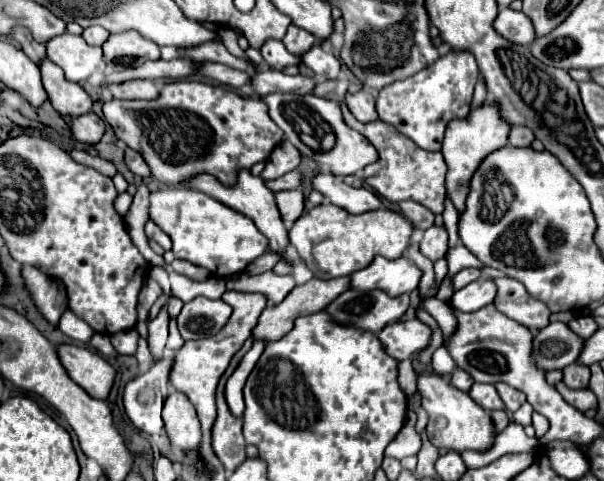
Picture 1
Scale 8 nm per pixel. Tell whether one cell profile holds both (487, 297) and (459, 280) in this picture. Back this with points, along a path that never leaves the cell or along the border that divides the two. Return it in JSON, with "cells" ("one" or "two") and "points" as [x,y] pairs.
{"cells":"two","points":[[454,291],[461,290],[467,284],[482,277]]}

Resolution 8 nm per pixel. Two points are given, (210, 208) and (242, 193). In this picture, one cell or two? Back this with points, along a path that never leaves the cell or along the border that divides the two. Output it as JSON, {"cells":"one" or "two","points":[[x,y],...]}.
{"cells":"two","points":[[183,185],[184,187],[200,190],[212,196],[215,200],[226,204],[234,211],[250,218],[261,231],[261,234],[266,236],[268,242]]}

